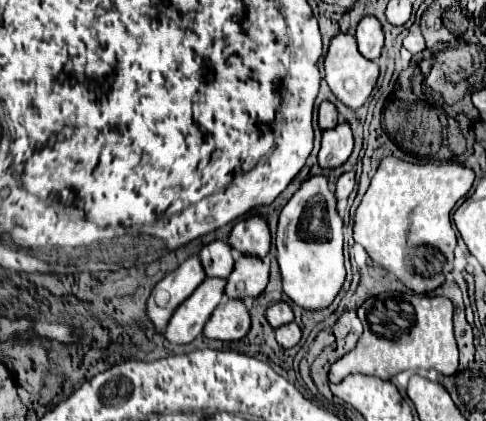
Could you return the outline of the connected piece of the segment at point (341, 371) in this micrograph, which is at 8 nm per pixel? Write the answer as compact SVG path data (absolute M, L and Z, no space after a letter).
M390 291L370 297L358 309L364 333L358 345L332 365L330 383L340 383L352 373L390 379L408 369L436 369L442 375L454 375L458 369L458 347L452 315L454 305L448 297L428 297L412 291Z

